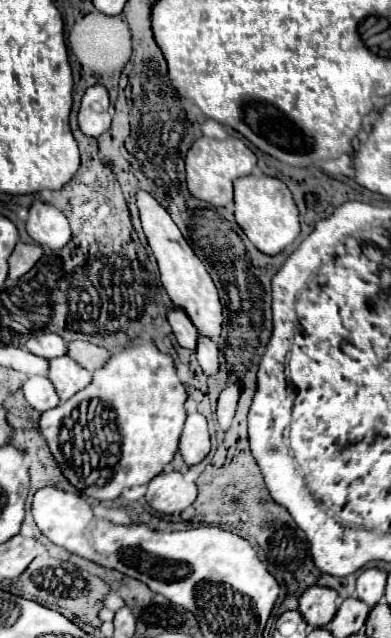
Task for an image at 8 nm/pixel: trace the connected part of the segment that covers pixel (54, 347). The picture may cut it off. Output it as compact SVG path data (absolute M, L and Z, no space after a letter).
M43 333L43 335L35 335L27 341L25 345L31 353L35 353L37 357L43 359L53 359L53 357L61 357L67 353L67 345L65 341L55 335L55 333Z

